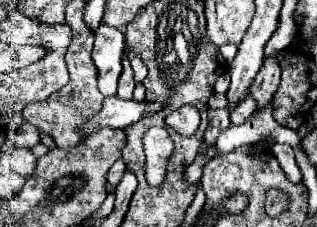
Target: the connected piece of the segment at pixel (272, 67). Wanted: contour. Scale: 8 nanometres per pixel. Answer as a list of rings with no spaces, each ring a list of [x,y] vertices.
[[[276,52],[264,60],[264,66],[260,68],[260,72],[250,88],[250,94],[256,98],[258,108],[272,102],[272,96],[278,90],[280,76],[282,76],[282,66],[278,66],[278,52]]]

